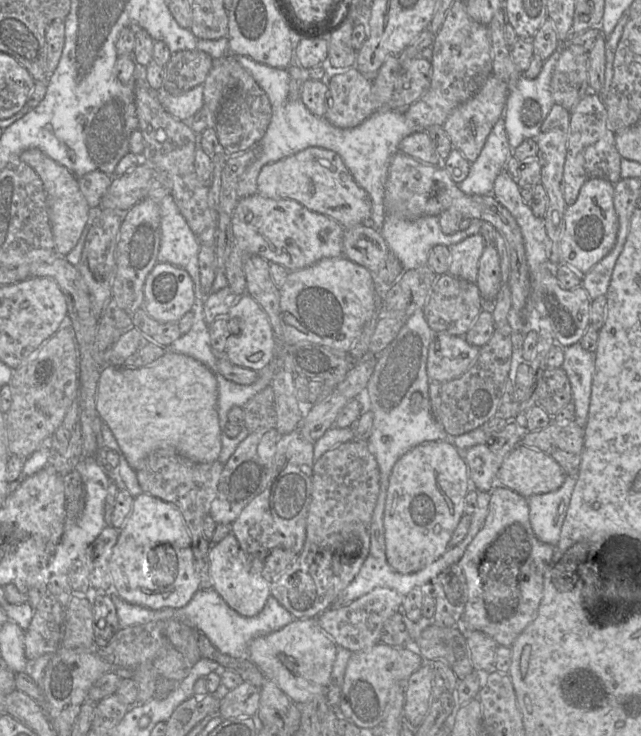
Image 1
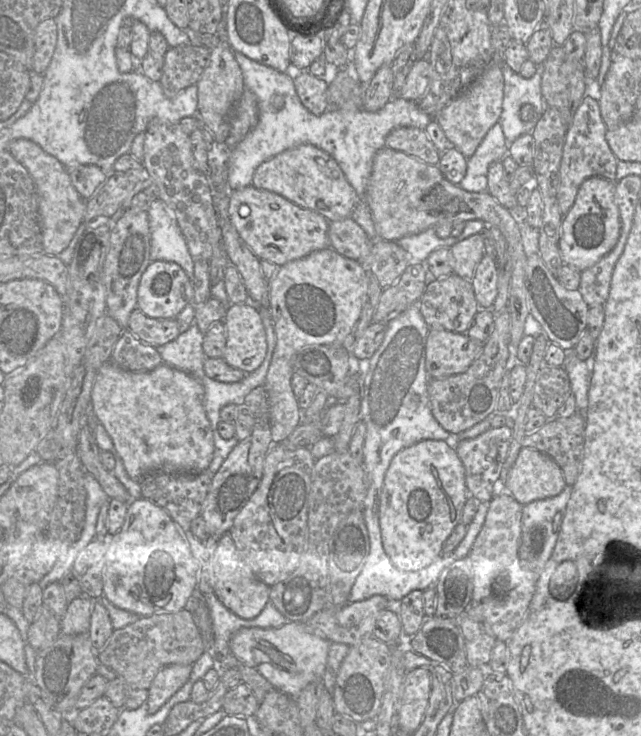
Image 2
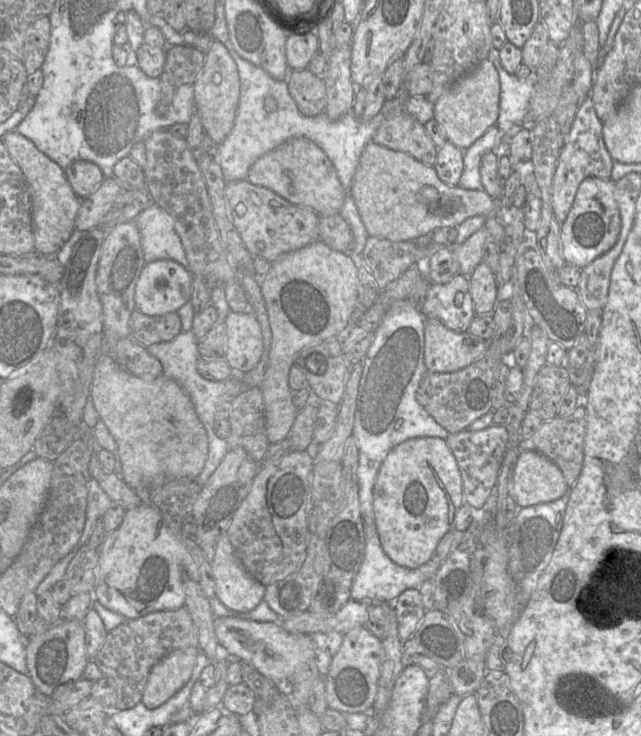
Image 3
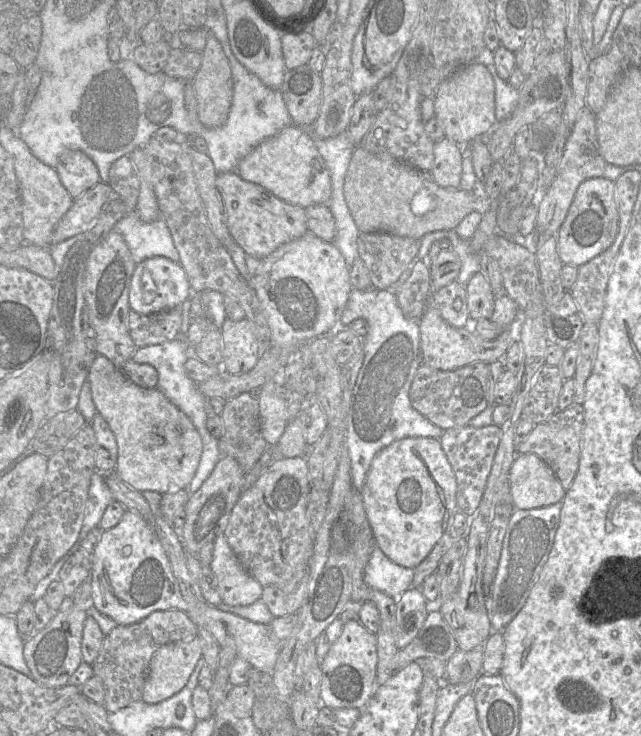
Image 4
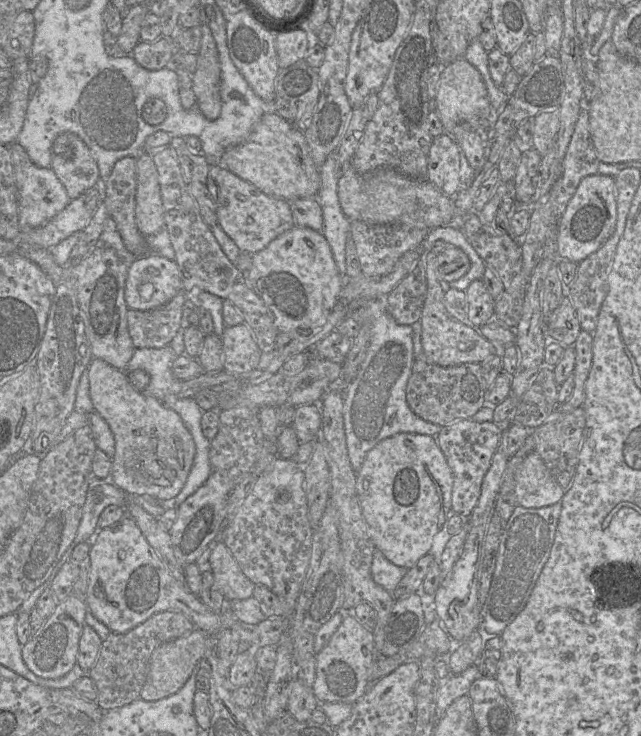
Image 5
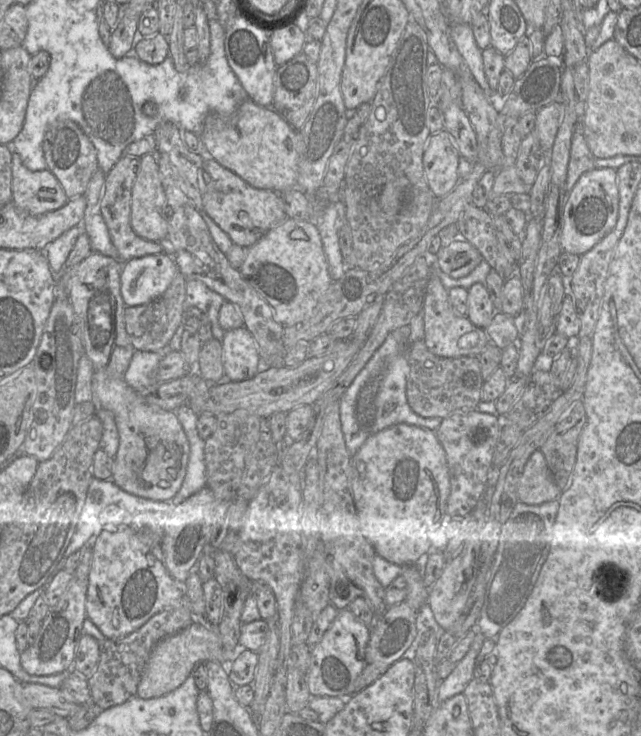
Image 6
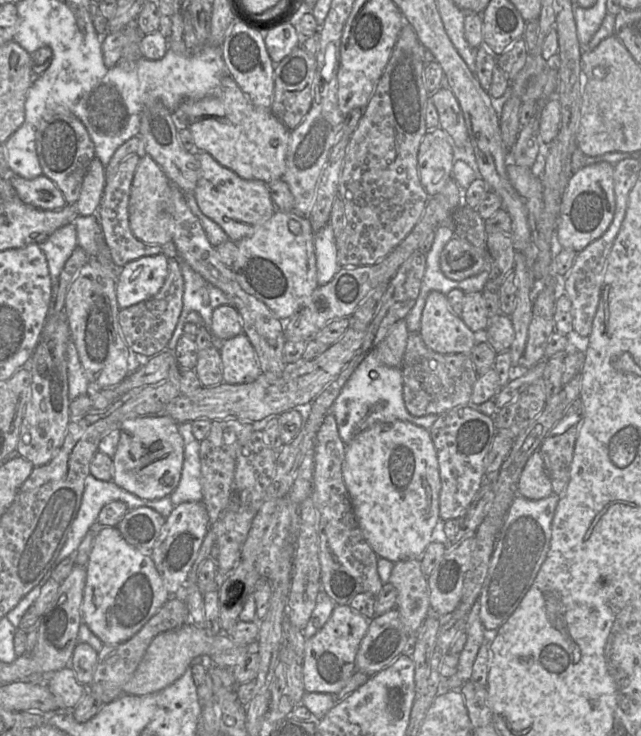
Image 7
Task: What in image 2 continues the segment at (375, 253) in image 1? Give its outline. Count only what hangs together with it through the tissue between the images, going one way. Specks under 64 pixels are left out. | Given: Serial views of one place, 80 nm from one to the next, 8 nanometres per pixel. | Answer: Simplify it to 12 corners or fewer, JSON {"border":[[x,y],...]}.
{"border":[[352,219],[329,222],[330,247],[363,262],[373,240]]}

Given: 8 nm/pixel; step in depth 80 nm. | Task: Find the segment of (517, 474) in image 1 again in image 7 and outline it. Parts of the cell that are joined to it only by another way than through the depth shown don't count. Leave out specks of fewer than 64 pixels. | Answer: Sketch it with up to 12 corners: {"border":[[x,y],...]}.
{"border":[[540,451],[526,462],[518,493],[540,500],[553,493]]}

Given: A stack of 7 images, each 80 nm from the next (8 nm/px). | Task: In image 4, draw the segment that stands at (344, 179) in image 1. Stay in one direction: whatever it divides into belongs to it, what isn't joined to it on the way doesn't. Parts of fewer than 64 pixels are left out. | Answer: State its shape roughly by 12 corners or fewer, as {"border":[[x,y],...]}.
{"border":[[290,125],[237,174],[302,208],[327,205],[329,171],[310,134]]}

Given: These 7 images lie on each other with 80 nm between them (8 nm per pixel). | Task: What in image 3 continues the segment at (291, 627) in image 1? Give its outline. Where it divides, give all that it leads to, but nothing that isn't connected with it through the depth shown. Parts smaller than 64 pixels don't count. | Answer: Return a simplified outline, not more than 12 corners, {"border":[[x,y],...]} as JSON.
{"border":[[215,617],[228,659],[271,680],[280,693],[316,659],[311,635],[280,623]]}

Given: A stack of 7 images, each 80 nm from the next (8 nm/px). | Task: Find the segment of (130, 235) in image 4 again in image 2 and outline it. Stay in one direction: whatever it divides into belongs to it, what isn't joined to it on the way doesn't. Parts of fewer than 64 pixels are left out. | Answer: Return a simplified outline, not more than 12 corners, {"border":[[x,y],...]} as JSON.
{"border":[[171,210],[147,212],[151,261],[177,263],[193,285],[195,261]]}

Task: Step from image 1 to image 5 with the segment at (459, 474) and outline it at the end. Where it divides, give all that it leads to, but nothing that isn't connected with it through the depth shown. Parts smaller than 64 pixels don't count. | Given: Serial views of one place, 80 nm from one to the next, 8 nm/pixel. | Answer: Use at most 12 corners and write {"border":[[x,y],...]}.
{"border":[[434,436],[380,441],[356,473],[376,550],[407,570],[448,528]]}

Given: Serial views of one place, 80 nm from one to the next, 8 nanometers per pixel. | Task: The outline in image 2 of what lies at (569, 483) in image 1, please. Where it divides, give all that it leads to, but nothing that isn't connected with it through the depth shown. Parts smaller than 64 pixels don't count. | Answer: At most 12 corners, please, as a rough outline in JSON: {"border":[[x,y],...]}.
{"border":[[572,486],[522,507],[520,562],[542,572]]}

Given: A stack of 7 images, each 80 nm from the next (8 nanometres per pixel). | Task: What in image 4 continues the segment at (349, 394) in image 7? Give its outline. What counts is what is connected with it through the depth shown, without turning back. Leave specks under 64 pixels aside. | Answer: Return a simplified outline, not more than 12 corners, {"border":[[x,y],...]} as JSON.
{"border":[[352,289],[340,325],[364,319],[346,448],[361,492],[375,456],[444,431],[409,390],[419,322],[393,290]]}

